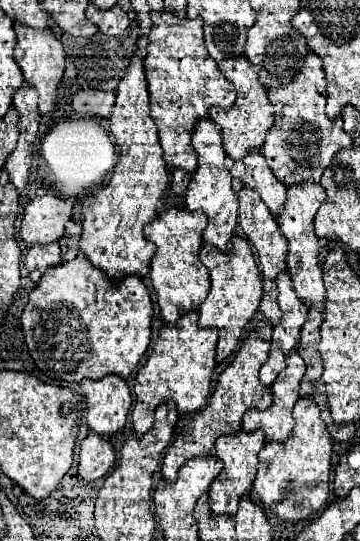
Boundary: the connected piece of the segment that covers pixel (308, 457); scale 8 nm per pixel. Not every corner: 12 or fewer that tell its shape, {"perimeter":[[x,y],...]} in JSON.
{"perimeter":[[294,405],[284,443],[258,453],[254,491],[286,523],[328,499],[332,439]]}

